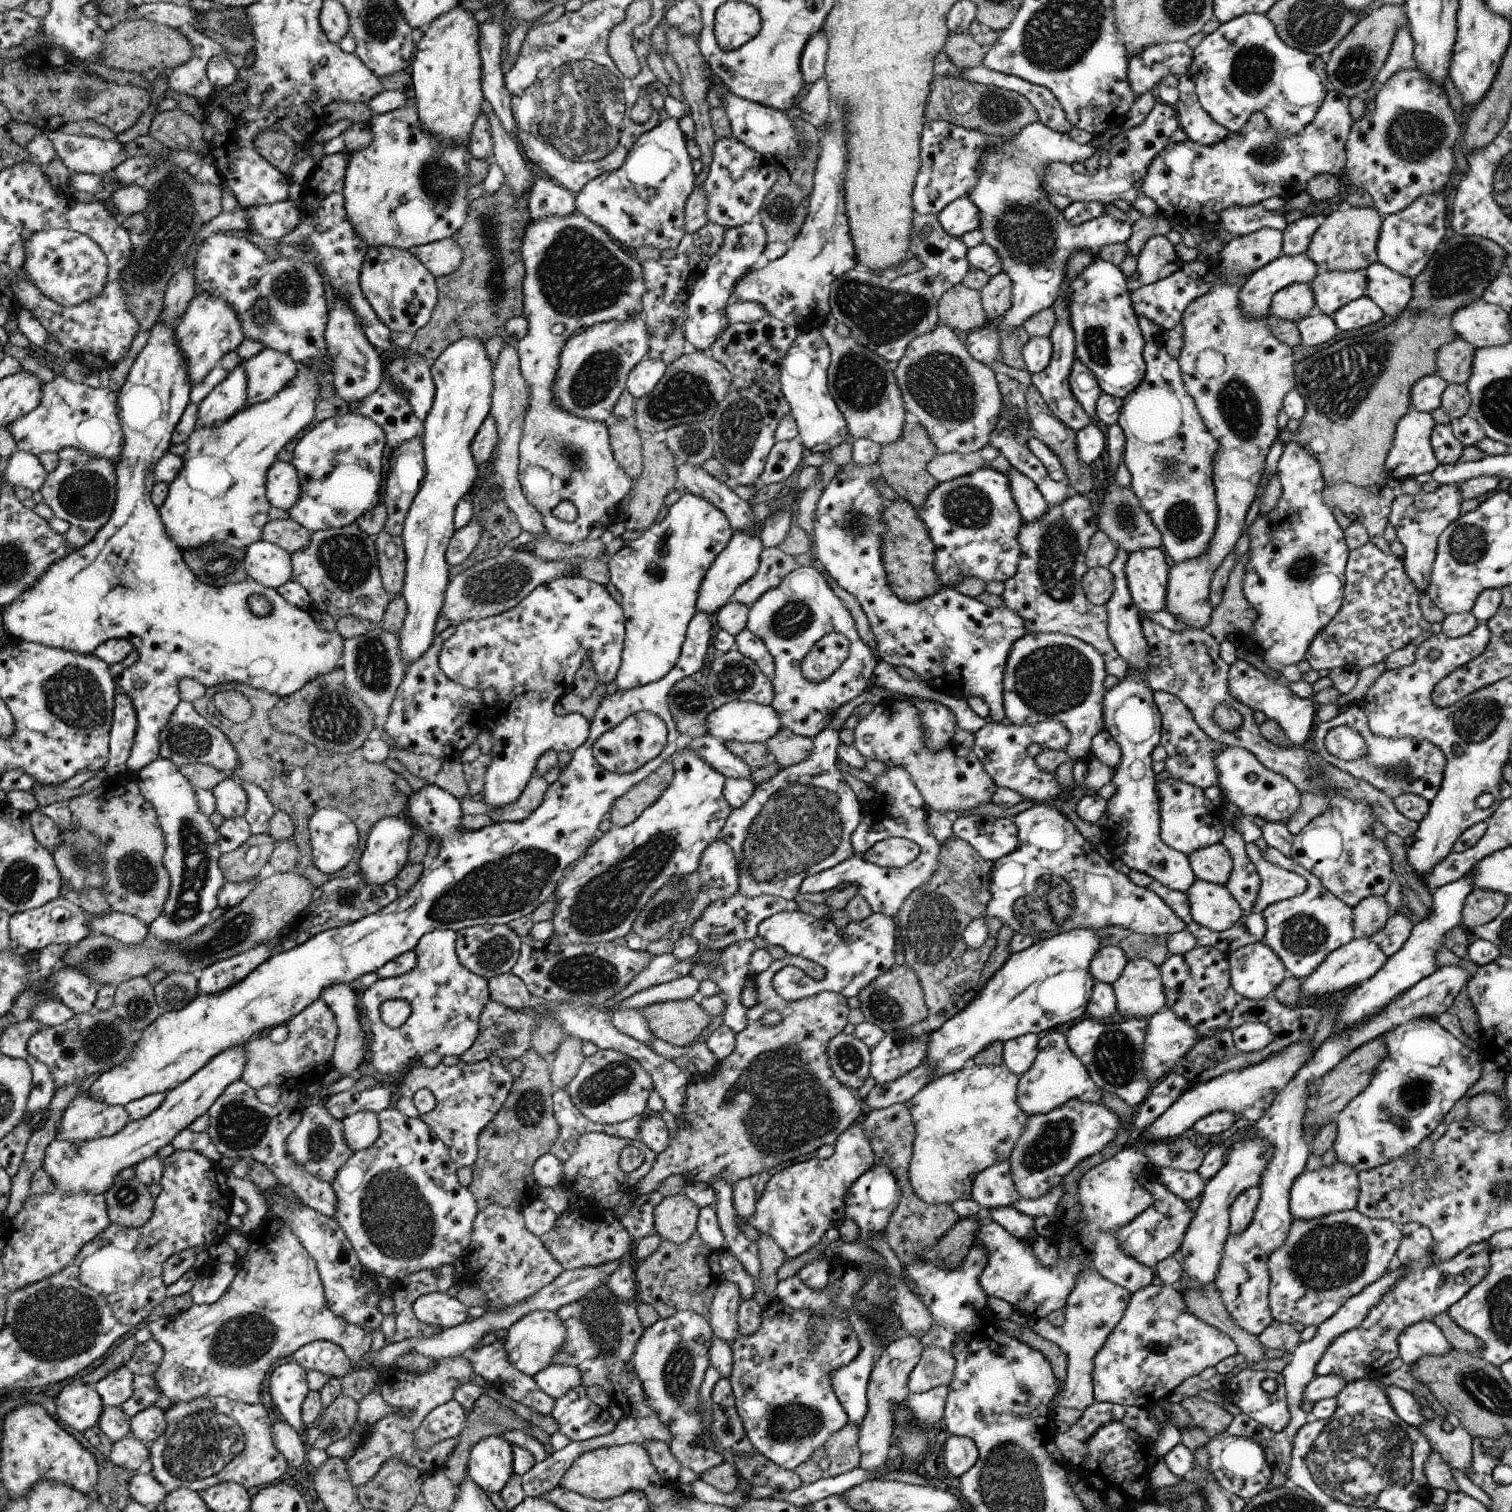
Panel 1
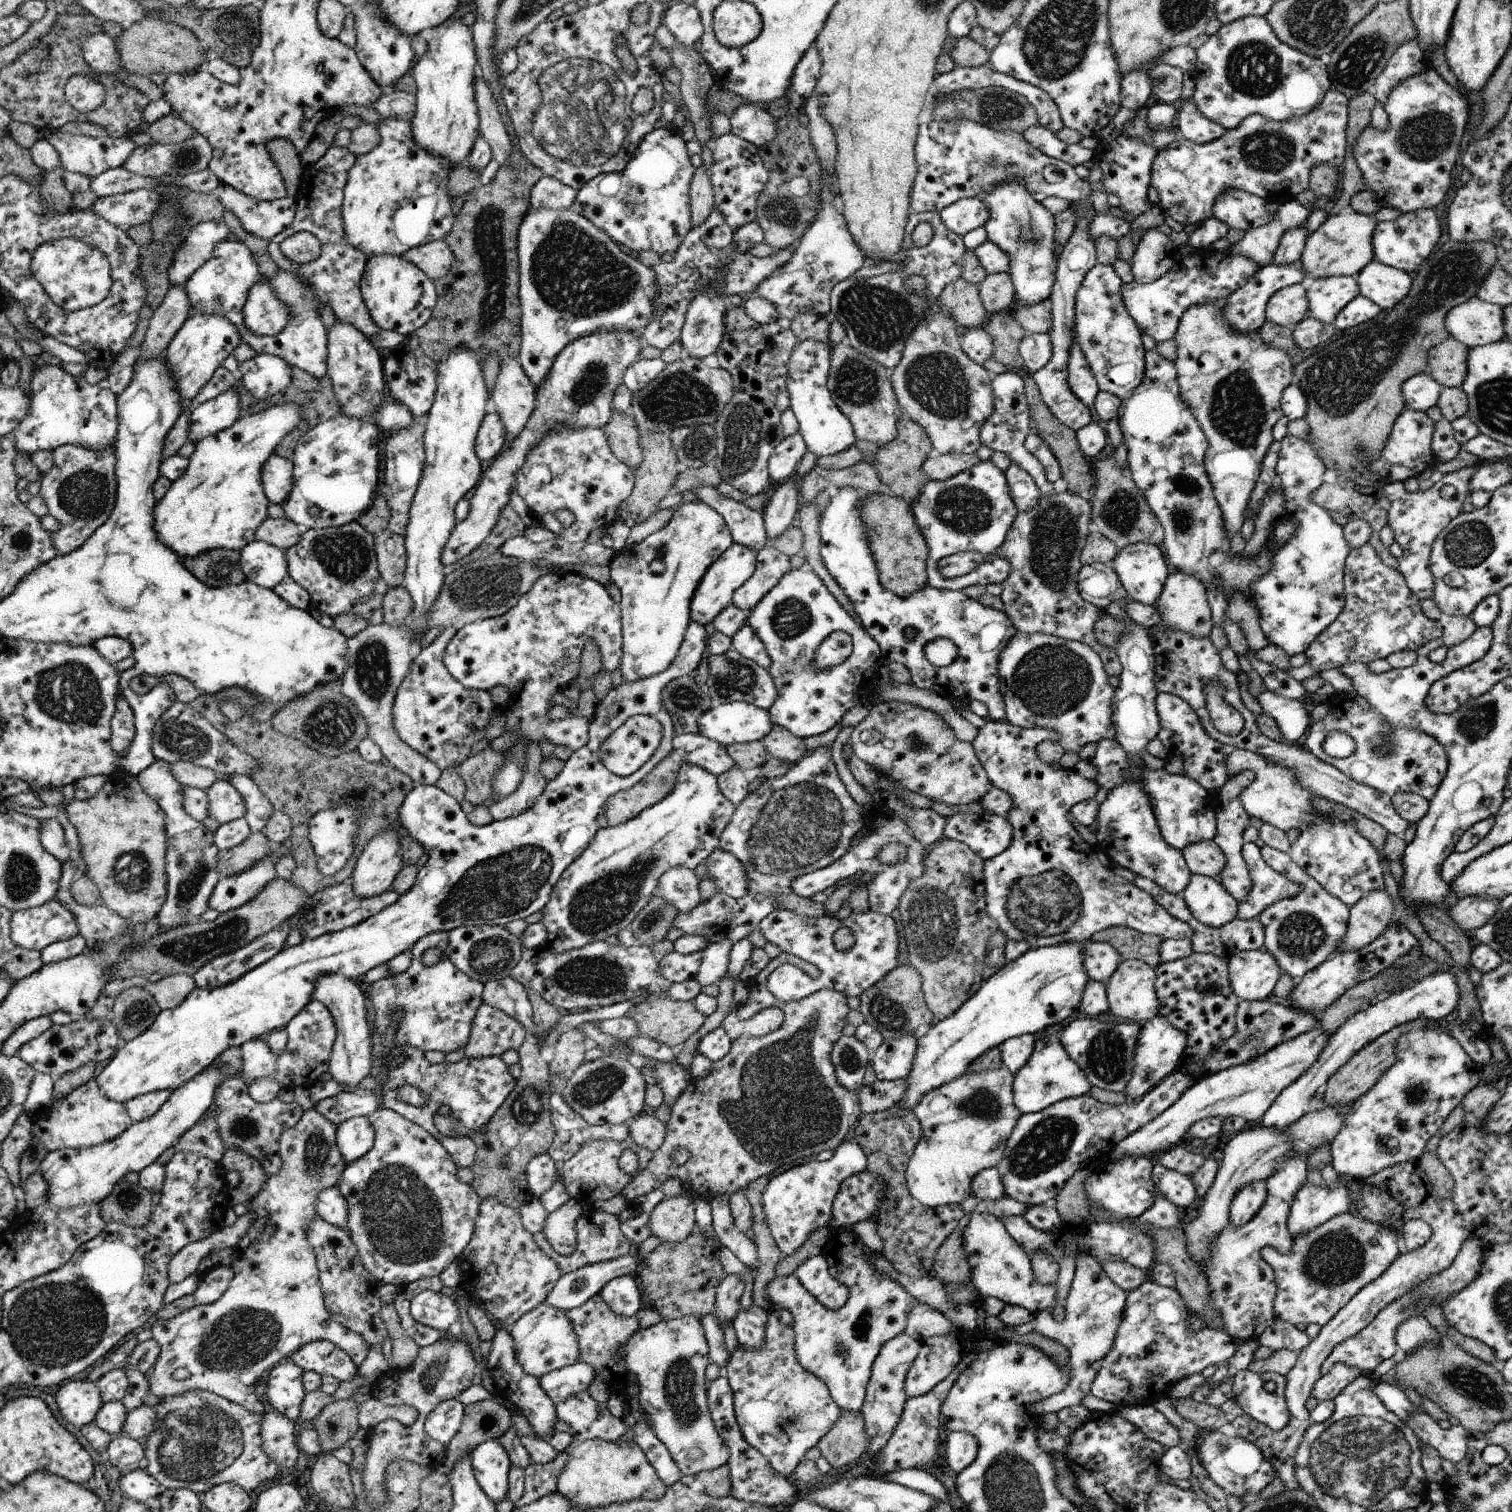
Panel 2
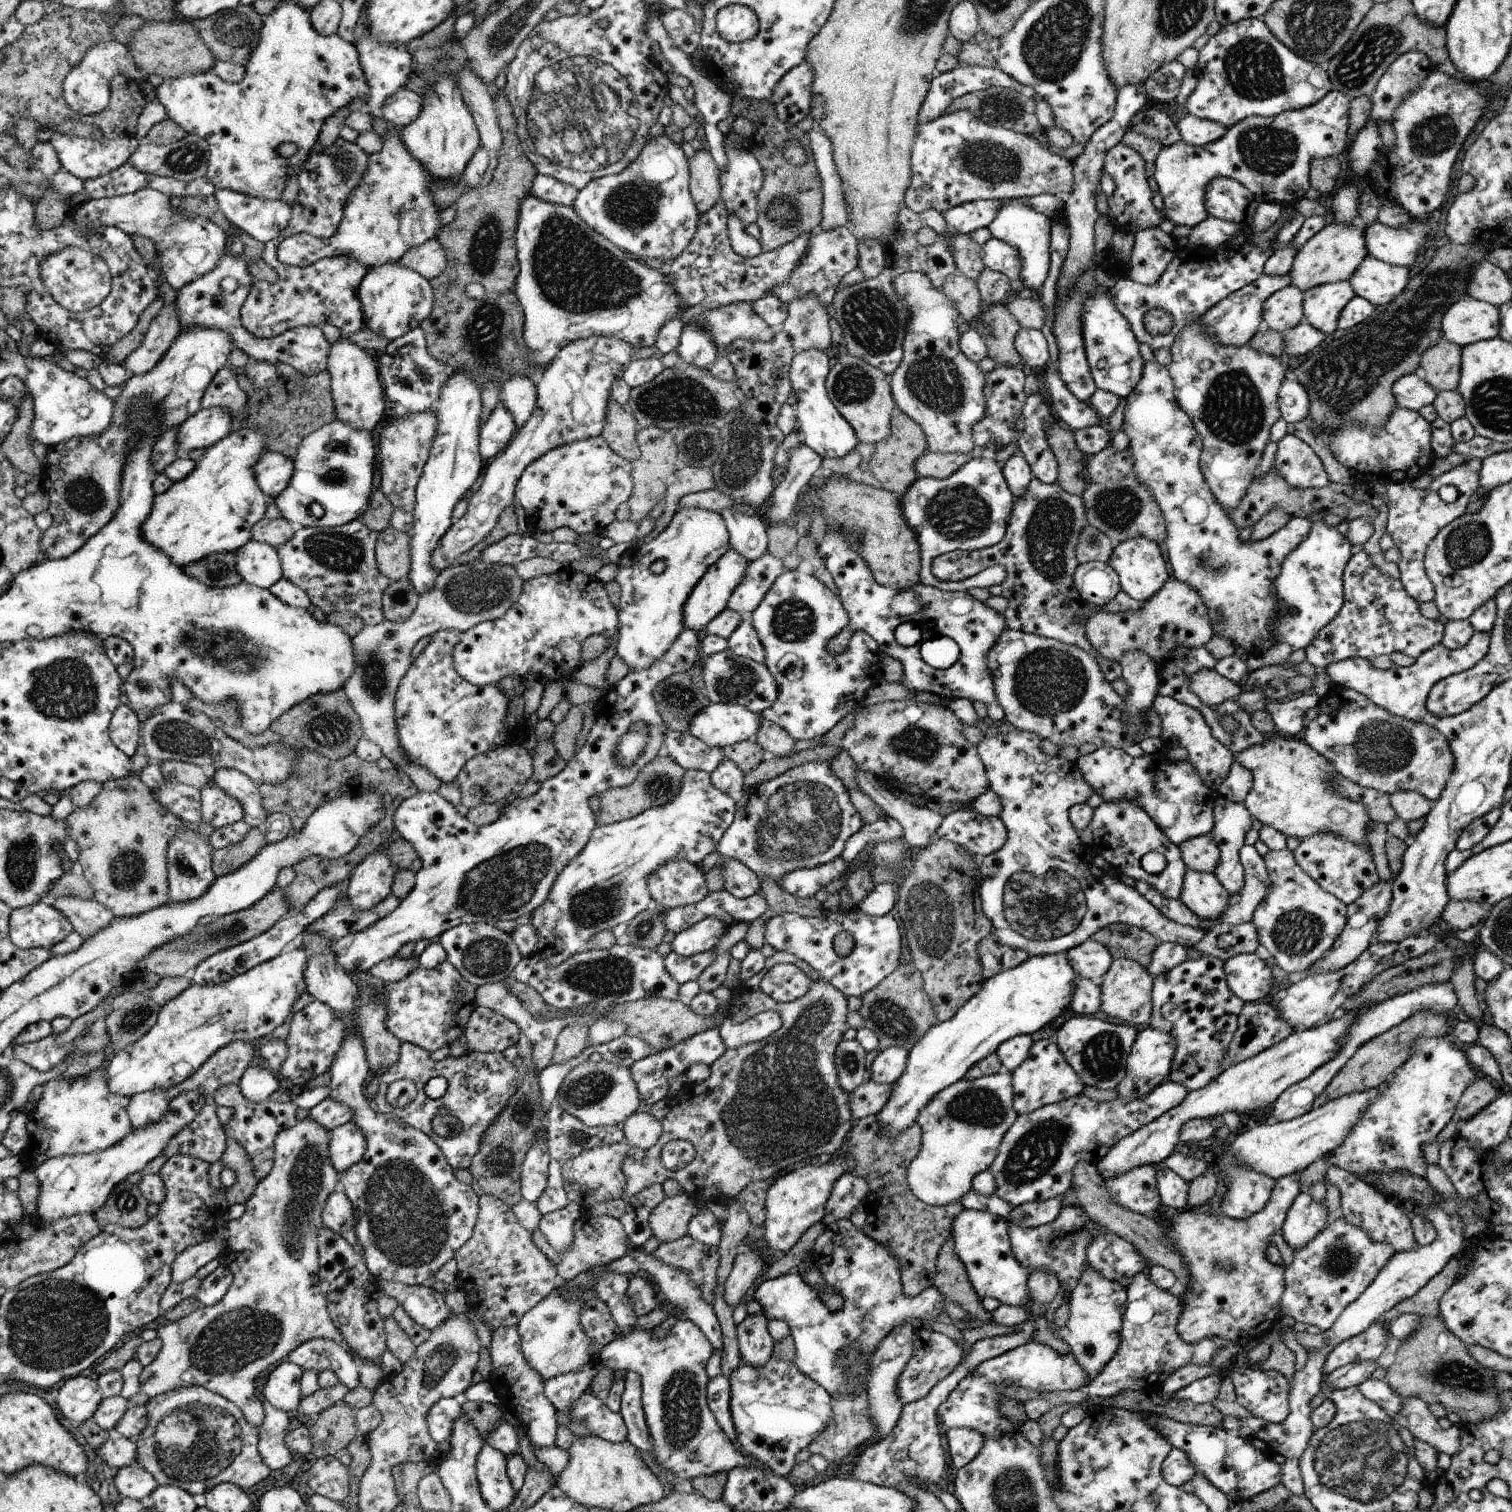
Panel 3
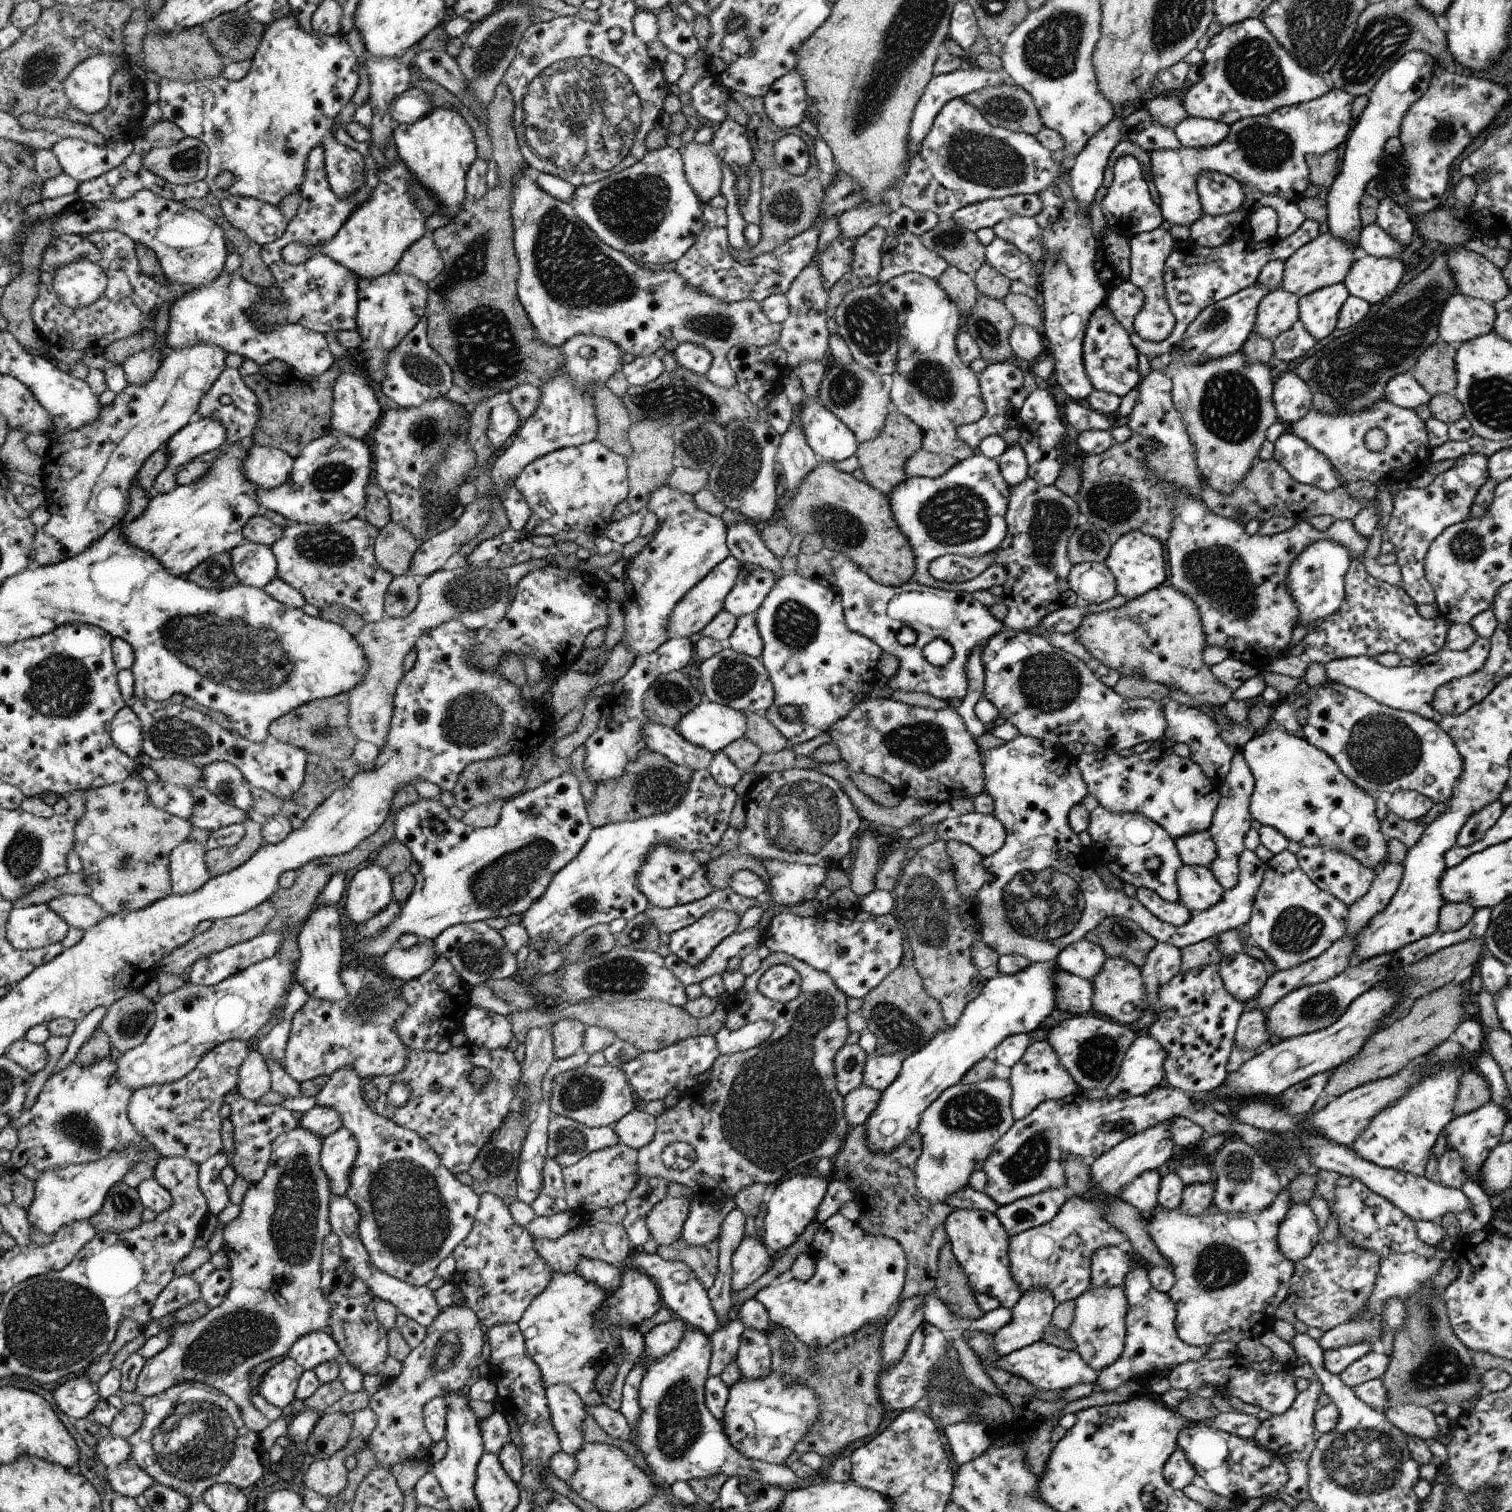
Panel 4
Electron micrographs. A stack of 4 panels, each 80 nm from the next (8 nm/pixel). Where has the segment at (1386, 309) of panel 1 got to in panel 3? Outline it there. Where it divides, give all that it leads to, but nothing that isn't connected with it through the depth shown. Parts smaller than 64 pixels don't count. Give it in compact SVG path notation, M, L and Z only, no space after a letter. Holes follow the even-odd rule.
M1366 255L1348 282L1355 295L1365 298L1376 306L1376 304L1389 303L1402 292L1402 289L1409 281L1408 273L1408 267L1388 264L1387 262L1378 260L1376 257Z

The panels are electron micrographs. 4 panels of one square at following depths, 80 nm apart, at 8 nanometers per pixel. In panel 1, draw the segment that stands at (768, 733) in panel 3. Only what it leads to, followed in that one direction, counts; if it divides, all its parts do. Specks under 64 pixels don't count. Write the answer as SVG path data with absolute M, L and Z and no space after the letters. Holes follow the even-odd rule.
M784 727L765 744L768 746L771 759L776 760L782 768L797 765L808 759L816 746L816 742L810 737L801 737Z

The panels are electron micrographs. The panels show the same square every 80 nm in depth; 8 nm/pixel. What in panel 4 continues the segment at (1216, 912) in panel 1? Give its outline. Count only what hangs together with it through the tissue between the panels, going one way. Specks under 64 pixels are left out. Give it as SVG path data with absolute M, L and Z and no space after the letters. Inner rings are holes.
M1182 865L1177 872L1179 902L1192 913L1213 907L1225 888L1216 880L1210 867Z

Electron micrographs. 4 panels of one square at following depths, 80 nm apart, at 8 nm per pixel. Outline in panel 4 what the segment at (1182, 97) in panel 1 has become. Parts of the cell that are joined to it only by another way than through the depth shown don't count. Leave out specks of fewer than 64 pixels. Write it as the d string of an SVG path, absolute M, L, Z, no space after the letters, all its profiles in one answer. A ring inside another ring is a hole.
M1186 117L1174 128L1182 147L1203 149L1220 144L1230 132L1231 126L1222 121L1202 117Z

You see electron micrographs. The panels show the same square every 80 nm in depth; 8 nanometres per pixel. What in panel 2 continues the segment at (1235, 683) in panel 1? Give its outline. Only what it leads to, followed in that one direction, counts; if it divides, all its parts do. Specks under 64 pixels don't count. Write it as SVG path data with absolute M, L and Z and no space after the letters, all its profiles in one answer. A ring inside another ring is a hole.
M1268 690L1257 699L1263 712L1276 721L1285 742L1301 744L1312 723L1309 715L1312 700L1287 699Z

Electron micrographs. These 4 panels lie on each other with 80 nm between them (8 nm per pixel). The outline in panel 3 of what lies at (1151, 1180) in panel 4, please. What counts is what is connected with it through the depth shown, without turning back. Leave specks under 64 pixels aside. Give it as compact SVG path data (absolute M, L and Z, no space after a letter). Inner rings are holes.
M1152 1165L1136 1167L1118 1178L1105 1181L1105 1187L1119 1205L1144 1216L1152 1218L1160 1208L1157 1168Z

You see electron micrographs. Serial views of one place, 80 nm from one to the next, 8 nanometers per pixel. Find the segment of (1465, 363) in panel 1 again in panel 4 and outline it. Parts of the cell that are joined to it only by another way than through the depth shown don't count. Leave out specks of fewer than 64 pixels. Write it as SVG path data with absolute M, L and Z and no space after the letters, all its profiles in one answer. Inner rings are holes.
M1438 340L1416 361L1412 375L1432 397L1440 393L1454 393L1457 385L1455 354L1455 345Z

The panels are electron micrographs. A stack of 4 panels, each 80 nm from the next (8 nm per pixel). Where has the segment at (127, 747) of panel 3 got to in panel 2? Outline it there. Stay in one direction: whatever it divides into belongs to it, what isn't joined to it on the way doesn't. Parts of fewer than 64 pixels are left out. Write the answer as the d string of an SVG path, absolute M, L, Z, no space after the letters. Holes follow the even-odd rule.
M122 696L116 701L115 713L111 718L110 726L112 748L123 758L128 752L137 730L131 706Z

